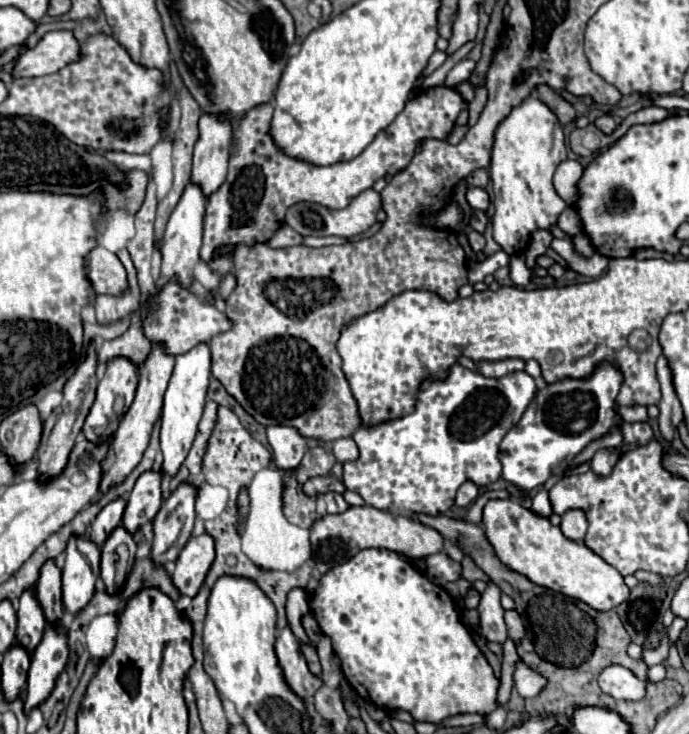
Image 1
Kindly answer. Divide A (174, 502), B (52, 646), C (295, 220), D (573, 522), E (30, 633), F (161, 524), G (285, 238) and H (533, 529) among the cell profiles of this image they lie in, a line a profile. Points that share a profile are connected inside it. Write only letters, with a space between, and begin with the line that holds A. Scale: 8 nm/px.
A F
B
C
D
E
G
H

